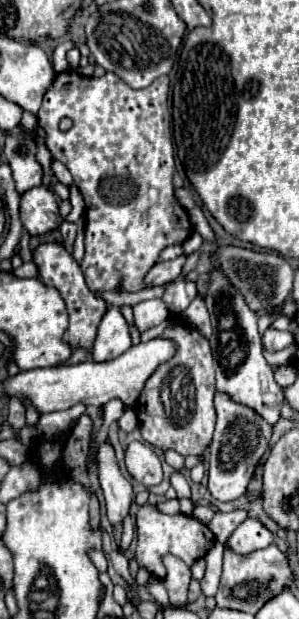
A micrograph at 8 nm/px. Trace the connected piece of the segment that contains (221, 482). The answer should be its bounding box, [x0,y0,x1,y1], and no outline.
[208,392,272,502]

